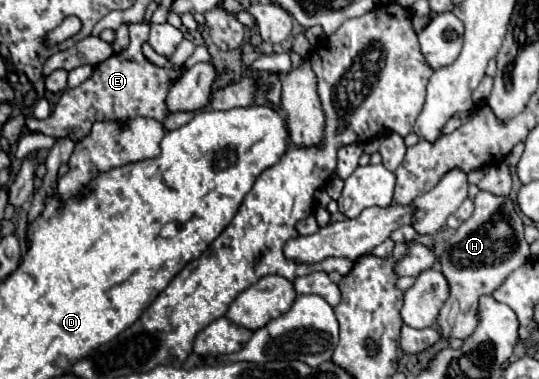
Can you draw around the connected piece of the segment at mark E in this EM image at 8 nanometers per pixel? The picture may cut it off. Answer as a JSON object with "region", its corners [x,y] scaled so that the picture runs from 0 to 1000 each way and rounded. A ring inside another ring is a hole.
{"region":[[[267,58],[237,63],[237,84],[241,84],[241,121],[230,137],[212,142],[200,158],[186,164],[174,179],[171,206],[160,211],[156,222],[115,243],[98,298],[85,317],[52,306],[48,338],[59,348],[100,359],[100,364],[130,359],[141,375],[167,348],[167,332],[174,317],[237,317],[249,306],[271,306],[271,311],[286,311],[301,322],[308,343],[323,343],[345,327],[360,306],[360,296],[312,301],[308,274],[304,274],[304,259],[319,227],[319,211],[330,206],[338,190],[319,185],[319,179],[297,179],[267,153],[263,116],[275,106],[278,63],[267,63]]]}

